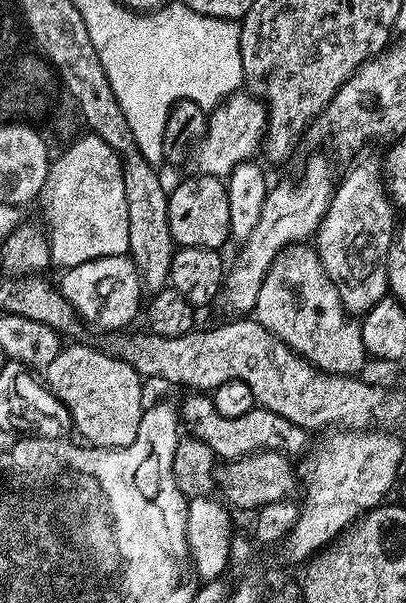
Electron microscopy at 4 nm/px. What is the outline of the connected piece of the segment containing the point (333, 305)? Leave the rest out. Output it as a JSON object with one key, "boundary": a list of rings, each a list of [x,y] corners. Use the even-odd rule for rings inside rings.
{"boundary":[[[312,244],[288,245],[277,256],[275,263],[271,263],[267,279],[263,279],[263,287],[259,287],[259,299],[252,316],[303,360],[310,361],[315,368],[325,373],[337,373],[340,377],[357,375],[362,372],[360,369],[364,367],[365,361],[367,362],[361,326],[346,313],[339,299],[339,291],[335,291],[335,283],[331,283],[327,271],[323,271],[323,263]]]}

